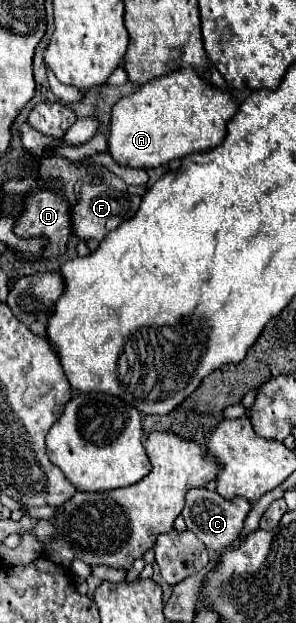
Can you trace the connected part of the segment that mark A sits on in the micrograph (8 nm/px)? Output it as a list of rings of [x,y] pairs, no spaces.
[[[179,69],[169,73],[167,77],[153,79],[151,83],[141,85],[135,93],[119,99],[111,111],[111,125],[109,125],[109,155],[121,165],[131,169],[151,169],[161,167],[173,159],[187,157],[191,153],[205,153],[211,147],[215,149],[227,133],[227,123],[235,117],[237,103],[229,93],[221,93],[213,89],[193,71],[193,69]]]

